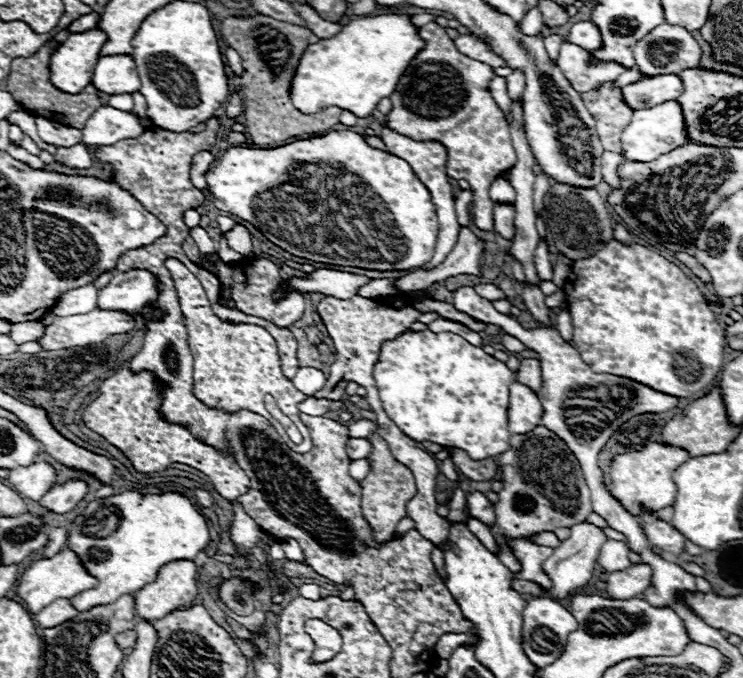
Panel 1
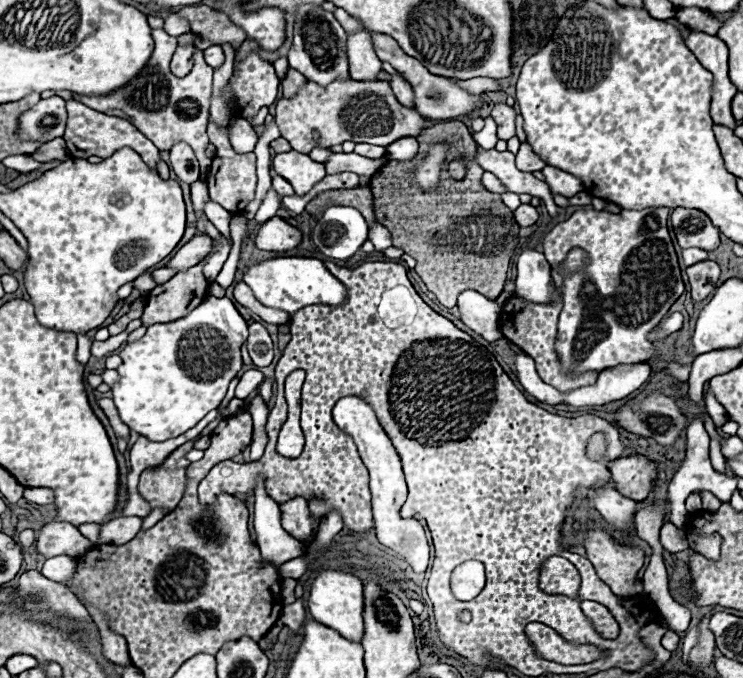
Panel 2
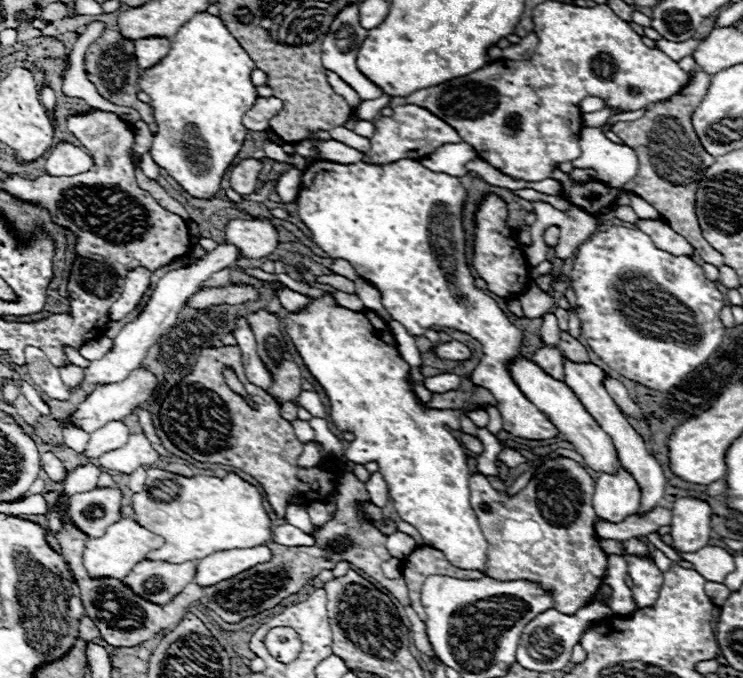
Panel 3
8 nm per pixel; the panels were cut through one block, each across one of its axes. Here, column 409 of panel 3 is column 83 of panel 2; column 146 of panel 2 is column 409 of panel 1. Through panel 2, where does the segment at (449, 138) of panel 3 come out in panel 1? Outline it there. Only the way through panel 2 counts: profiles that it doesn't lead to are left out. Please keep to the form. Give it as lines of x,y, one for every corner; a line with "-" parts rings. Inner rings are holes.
386,126
382,128
382,140
384,140
388,152
404,158
404,160
412,166
414,174
416,174
416,176
420,178
420,182
424,182
424,186
428,188
428,192
430,192
430,196
432,196
432,202
434,202
434,206
436,206
436,210
438,210
438,222
440,222
438,244
436,244
436,252
434,252
432,262
428,262
428,264
424,266
426,270
428,270
428,268
434,268
434,266
438,266
438,264
448,256
448,252
454,248
456,238
458,238
458,228
460,228
458,222
456,222
456,214
454,214
454,194
452,194
450,178
446,176
446,170
444,170
444,168
446,168
446,166
444,166
444,164
446,164
446,148
444,148
442,144
438,144
438,142
414,142
414,140
410,140
410,138
404,138
404,136
388,130

